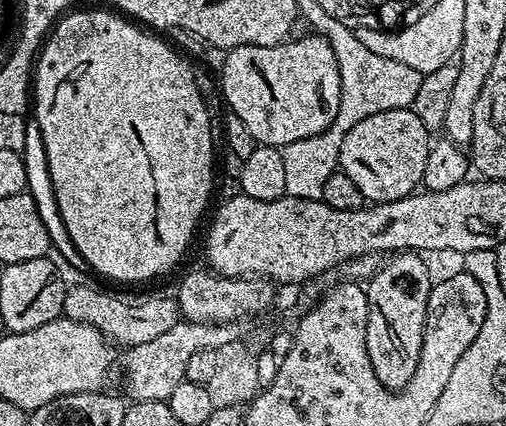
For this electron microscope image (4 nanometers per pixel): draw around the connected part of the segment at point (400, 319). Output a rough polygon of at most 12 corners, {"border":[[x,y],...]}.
{"border":[[392,254],[365,283],[377,381],[406,388],[423,347],[431,271]]}

